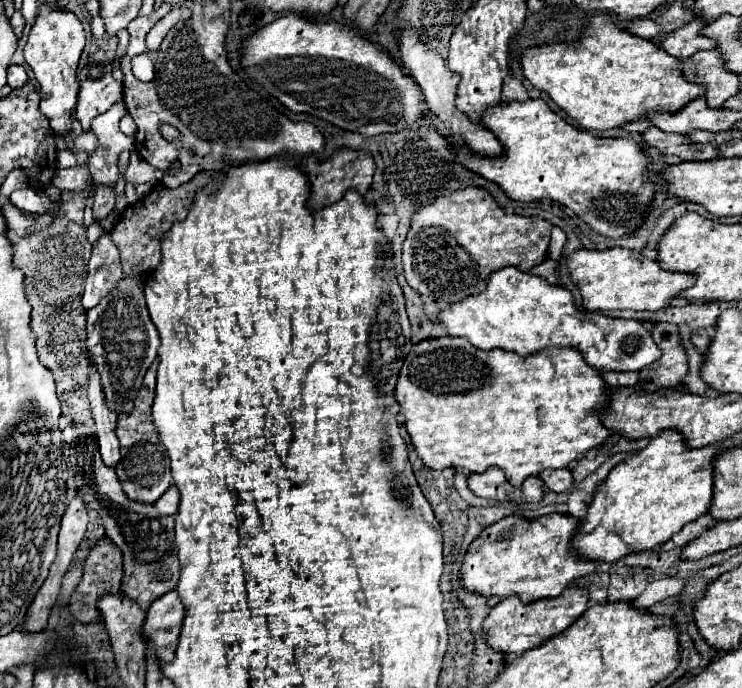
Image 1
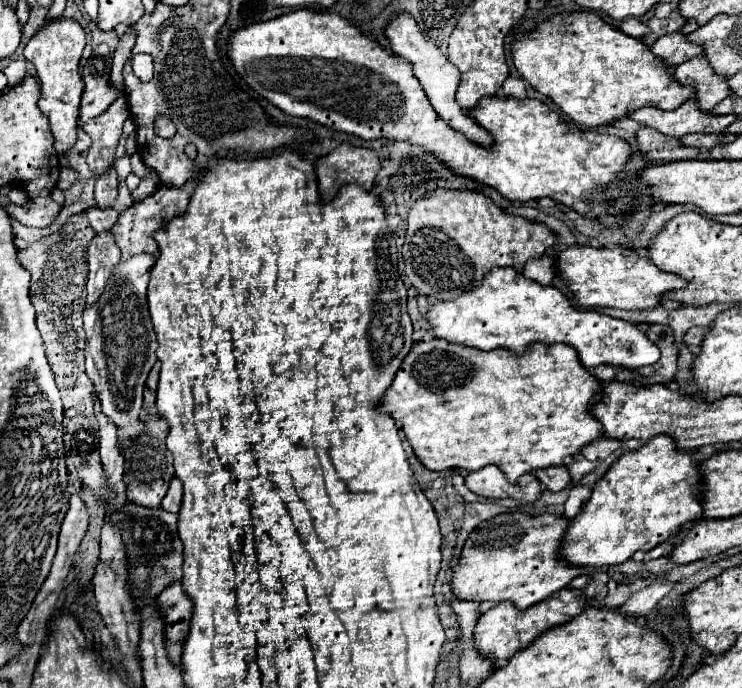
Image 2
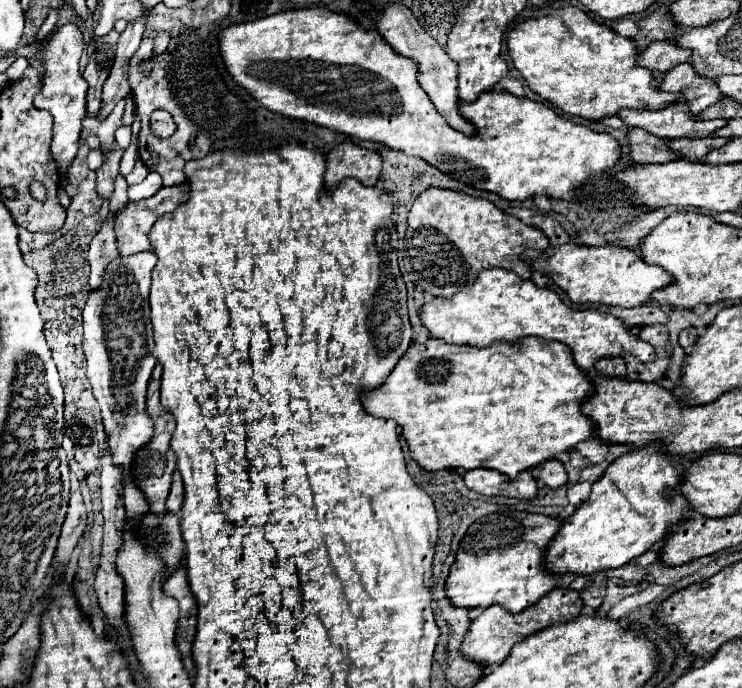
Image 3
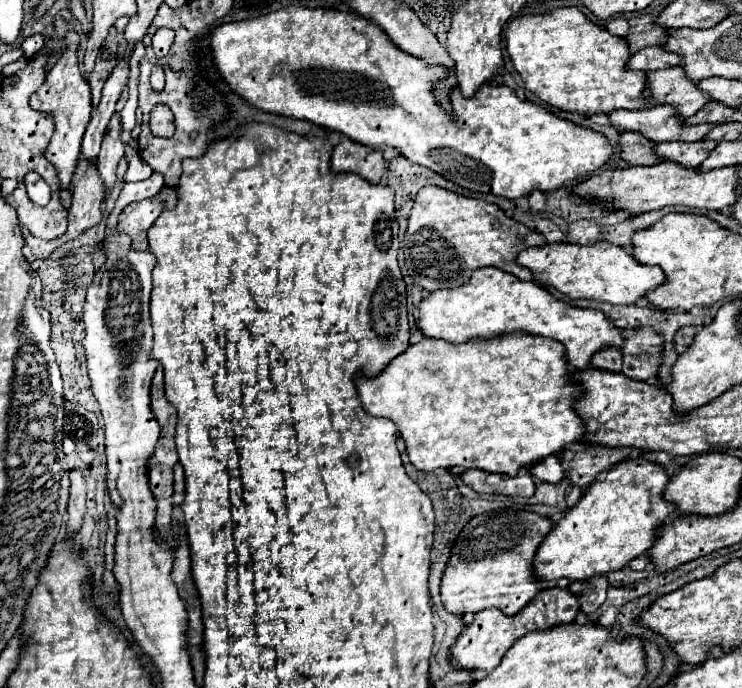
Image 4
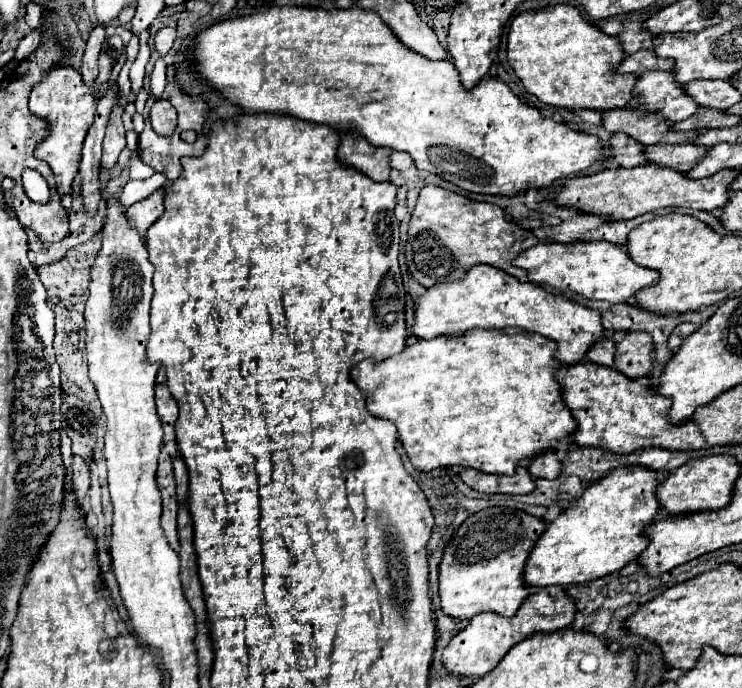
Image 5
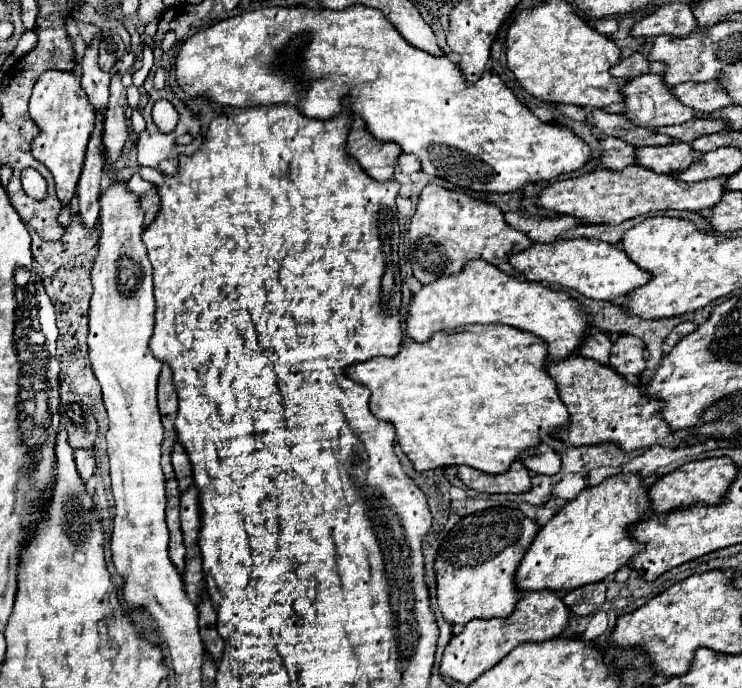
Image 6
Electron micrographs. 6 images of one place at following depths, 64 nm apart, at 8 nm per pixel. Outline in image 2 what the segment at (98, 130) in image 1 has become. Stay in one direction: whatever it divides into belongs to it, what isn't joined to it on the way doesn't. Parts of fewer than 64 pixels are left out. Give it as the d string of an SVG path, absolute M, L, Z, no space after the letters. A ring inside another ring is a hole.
M120 96L116 102L110 104L110 108L104 114L82 124L82 130L92 138L92 148L86 156L86 162L94 174L100 176L112 166L116 158L116 146L122 134L122 124L126 118L128 100L126 96Z

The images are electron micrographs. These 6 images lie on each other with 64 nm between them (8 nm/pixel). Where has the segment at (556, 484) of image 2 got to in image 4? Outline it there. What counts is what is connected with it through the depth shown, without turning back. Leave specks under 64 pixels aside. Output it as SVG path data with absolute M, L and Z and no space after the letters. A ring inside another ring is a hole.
M552 454L552 456L546 456L544 460L536 462L530 466L530 474L542 482L550 482L550 484L558 484L562 482L564 478L564 468L562 468L562 462Z

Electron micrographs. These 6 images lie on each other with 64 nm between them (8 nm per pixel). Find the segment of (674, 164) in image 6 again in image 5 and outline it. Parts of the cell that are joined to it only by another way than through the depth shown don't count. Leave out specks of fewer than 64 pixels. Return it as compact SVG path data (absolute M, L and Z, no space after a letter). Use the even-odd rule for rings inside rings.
M690 142L676 144L676 146L658 144L658 146L644 148L644 156L646 156L648 164L666 166L666 168L672 168L672 170L684 172L684 174L690 168L694 168L704 158L706 152L708 152L708 148L700 148L700 146L694 146Z

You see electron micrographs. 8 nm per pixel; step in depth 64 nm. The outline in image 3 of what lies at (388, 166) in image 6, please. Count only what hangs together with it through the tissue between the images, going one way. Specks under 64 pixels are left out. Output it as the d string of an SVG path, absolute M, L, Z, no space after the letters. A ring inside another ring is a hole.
M346 140L328 152L324 182L328 190L334 190L344 178L360 178L362 184L376 186L380 172L382 158L378 152Z

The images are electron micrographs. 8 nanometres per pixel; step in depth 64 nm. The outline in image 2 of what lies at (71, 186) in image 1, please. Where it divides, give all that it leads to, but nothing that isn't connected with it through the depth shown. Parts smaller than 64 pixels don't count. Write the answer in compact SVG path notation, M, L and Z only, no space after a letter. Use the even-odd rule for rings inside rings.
M62 168L62 170L60 170L60 178L58 178L58 188L60 188L60 190L66 190L66 188L70 188L76 180L78 180L78 174L76 174L74 170Z

